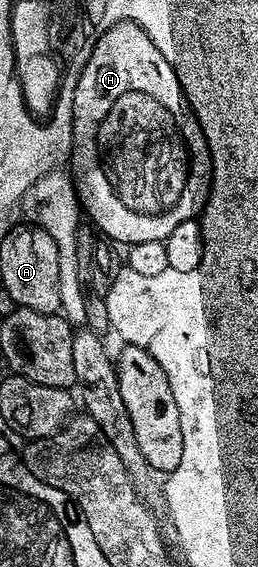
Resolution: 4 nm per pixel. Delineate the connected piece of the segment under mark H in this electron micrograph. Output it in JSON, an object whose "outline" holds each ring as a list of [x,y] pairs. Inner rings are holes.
{"outline":[[[117,23],[99,34],[96,45],[80,73],[76,93],[72,97],[72,141],[74,142],[72,178],[81,210],[84,212],[85,218],[87,215],[91,219],[89,222],[115,244],[129,245],[140,241],[165,241],[168,233],[172,233],[172,229],[176,229],[176,225],[201,216],[202,208],[206,206],[206,199],[210,195],[210,150],[198,124],[198,118],[190,108],[184,89],[176,77],[174,67],[164,57],[164,53],[160,53],[160,49],[156,49],[152,37],[148,37],[148,33],[144,33],[144,29],[140,29],[140,25]]]}

